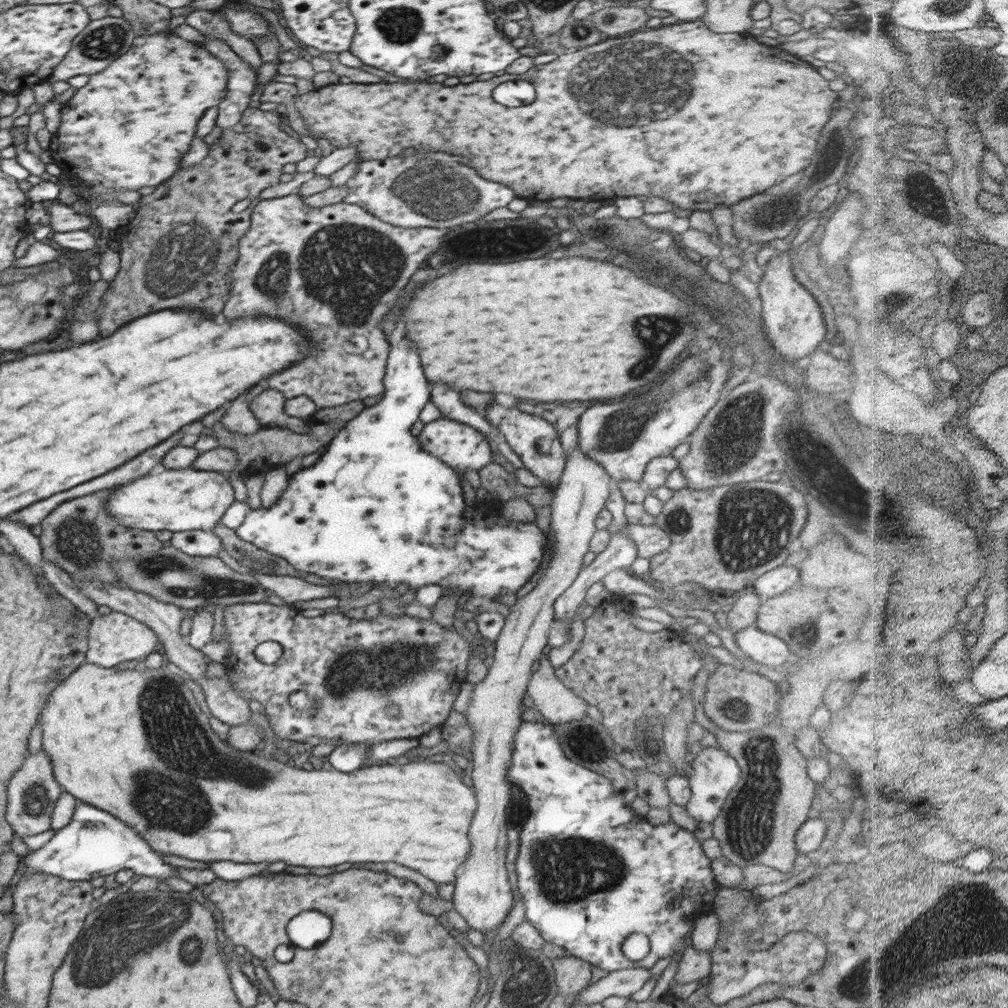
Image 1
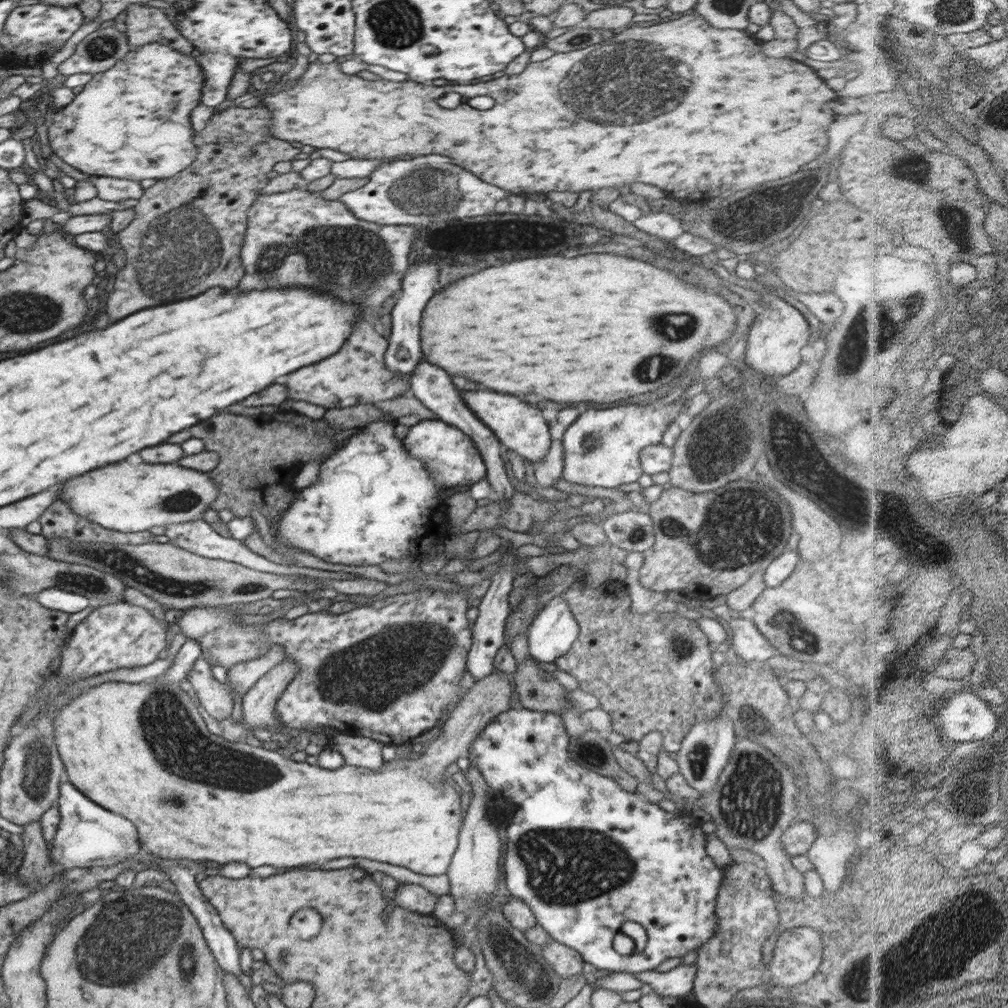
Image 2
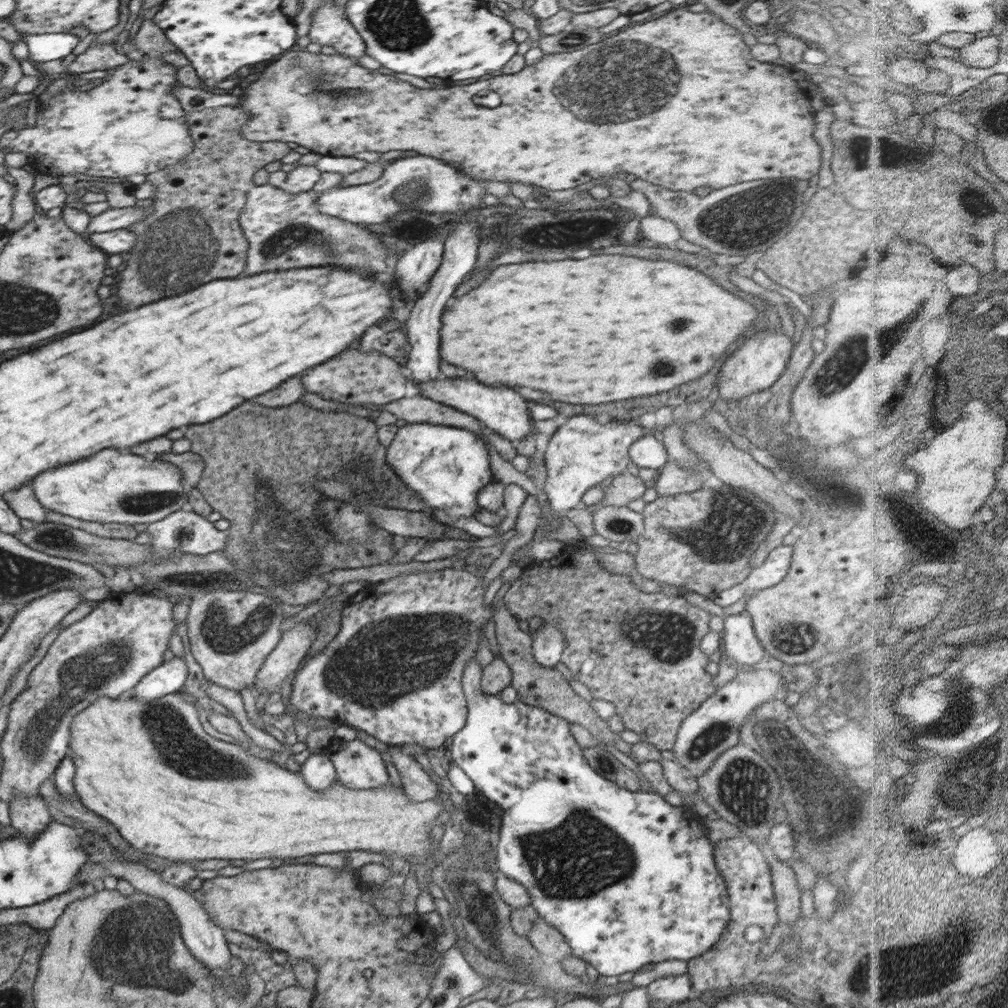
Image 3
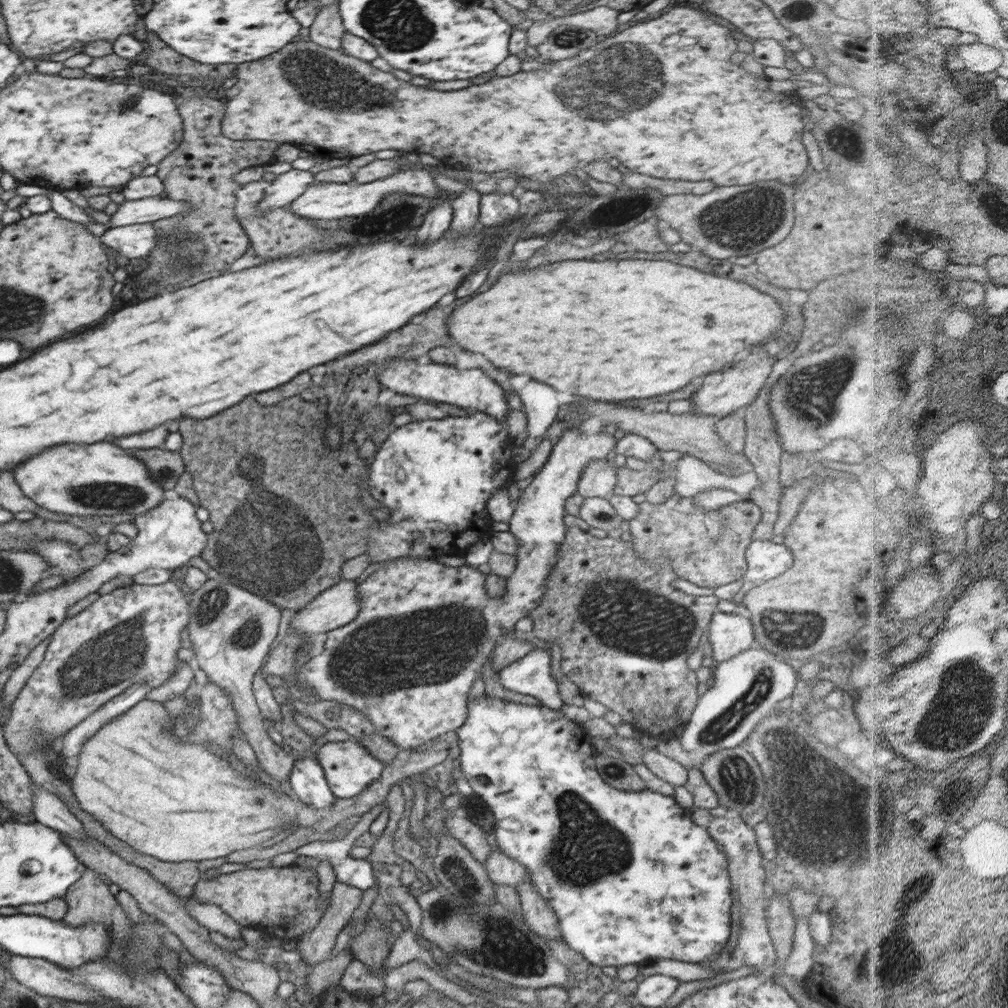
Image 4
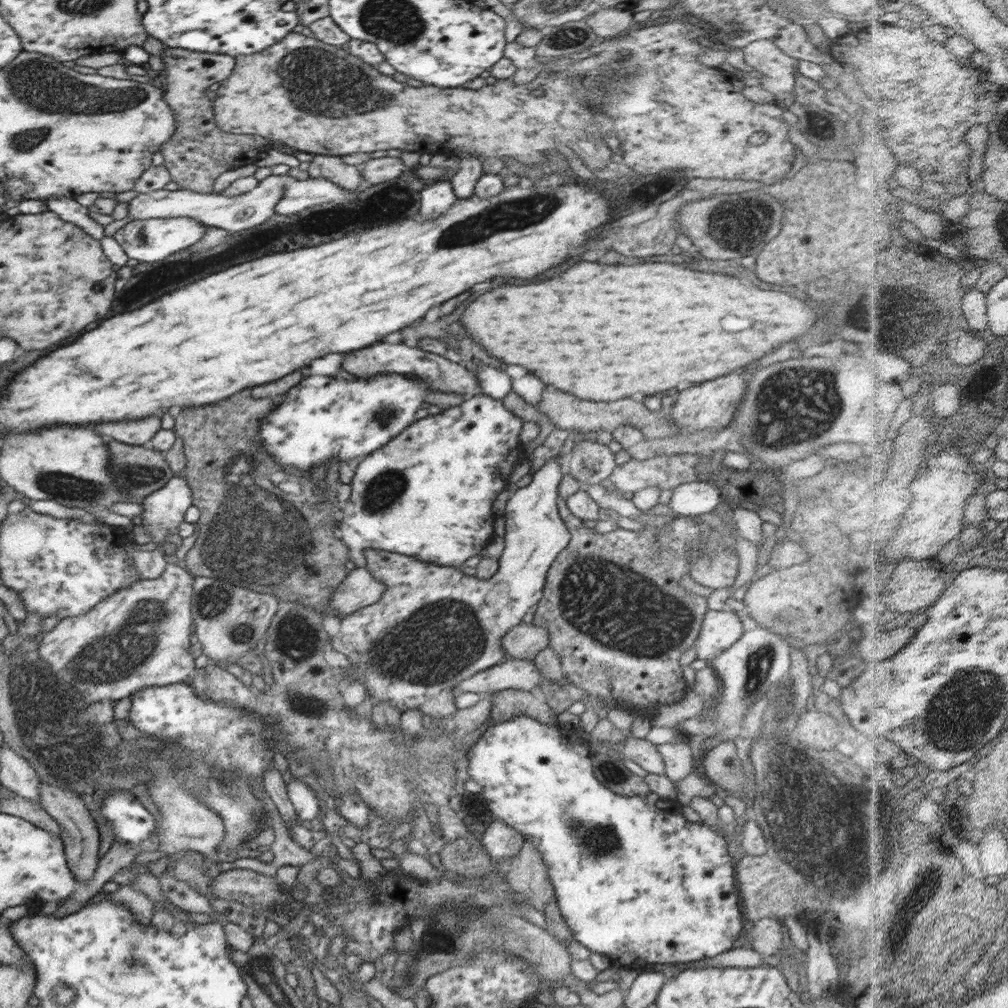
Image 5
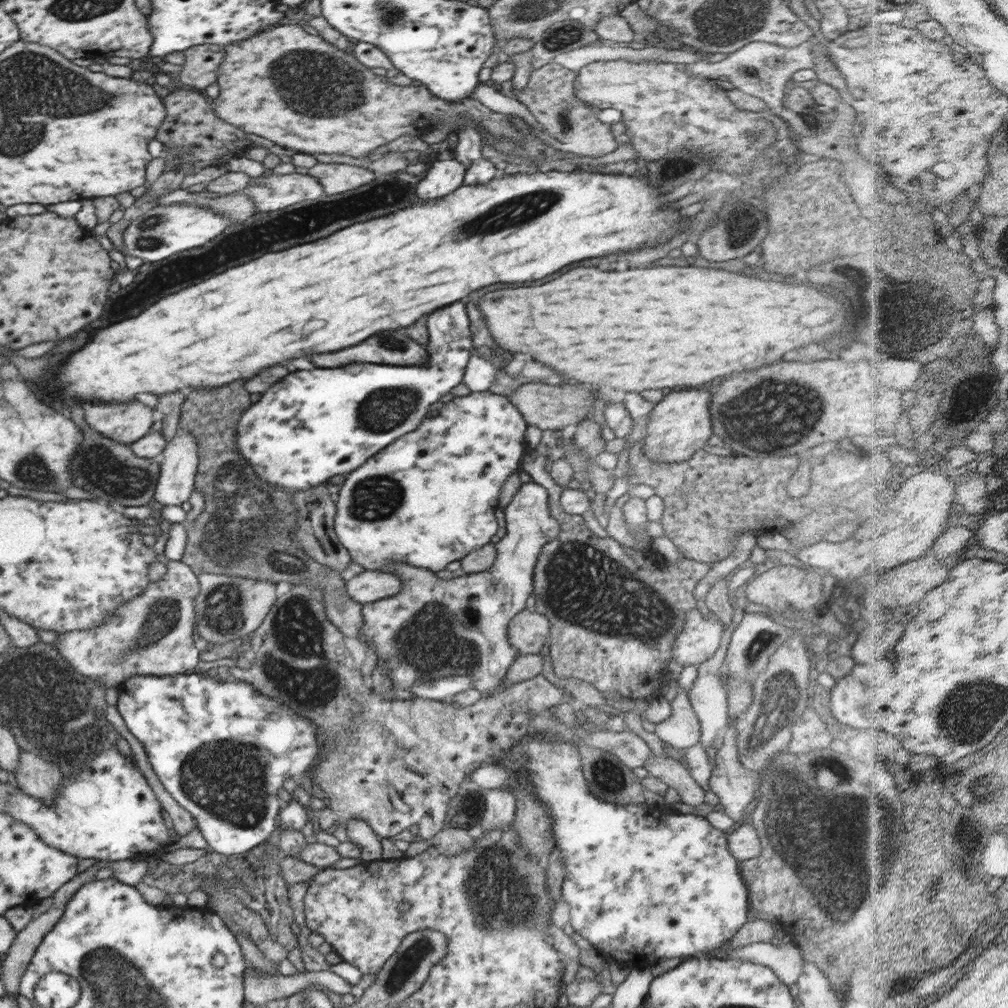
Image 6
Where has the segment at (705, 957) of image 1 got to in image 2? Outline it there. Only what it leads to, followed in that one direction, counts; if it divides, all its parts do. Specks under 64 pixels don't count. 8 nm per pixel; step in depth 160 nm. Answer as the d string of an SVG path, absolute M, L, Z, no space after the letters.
M678 965L669 972L646 970L635 976L643 984L650 984L652 990L660 996L670 998L684 998L693 991L696 965Z

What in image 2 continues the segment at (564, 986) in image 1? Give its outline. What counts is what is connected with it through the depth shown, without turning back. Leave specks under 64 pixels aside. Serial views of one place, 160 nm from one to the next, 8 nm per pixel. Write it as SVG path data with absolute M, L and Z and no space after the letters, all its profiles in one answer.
M550 940L546 947L541 948L541 951L545 962L554 969L554 973L561 979L572 978L582 974L585 961L574 949Z

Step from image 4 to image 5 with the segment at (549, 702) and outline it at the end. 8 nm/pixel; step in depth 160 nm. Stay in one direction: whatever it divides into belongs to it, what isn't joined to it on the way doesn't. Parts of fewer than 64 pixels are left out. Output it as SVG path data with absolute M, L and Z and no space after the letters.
M507 658L453 687L453 698L463 692L490 694L505 689L534 690L542 682L535 660Z

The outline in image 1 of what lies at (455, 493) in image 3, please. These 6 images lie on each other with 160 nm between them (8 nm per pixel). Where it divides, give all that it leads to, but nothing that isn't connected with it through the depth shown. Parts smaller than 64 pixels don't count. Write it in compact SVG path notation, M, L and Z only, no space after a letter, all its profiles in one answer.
M434 420L422 428L422 434L418 436L421 449L428 454L442 460L444 464L458 473L466 472L468 469L480 471L484 466L494 461L494 452L488 440L478 432L476 428L454 420Z

